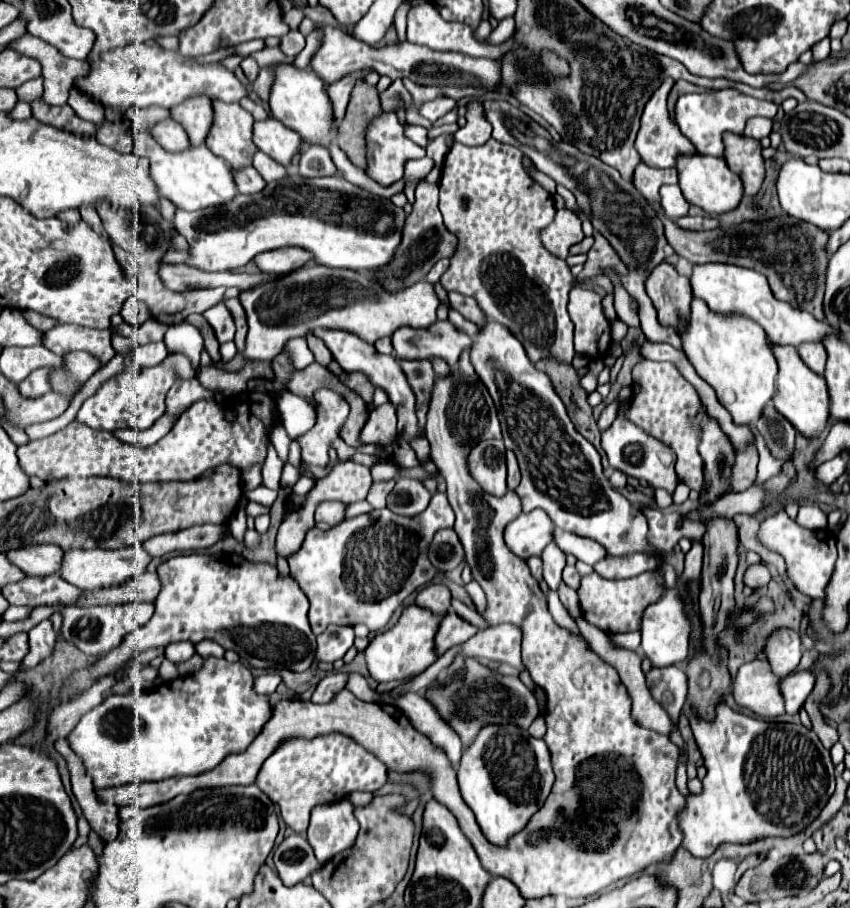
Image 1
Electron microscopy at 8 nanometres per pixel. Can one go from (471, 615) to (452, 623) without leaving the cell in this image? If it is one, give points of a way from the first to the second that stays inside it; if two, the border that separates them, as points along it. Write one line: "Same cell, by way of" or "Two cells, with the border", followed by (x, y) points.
Two cells, with the border (451, 610), (455, 611), (460, 617), (462, 617), (462, 619), (468, 621), (468, 623), (474, 625), (474, 627), (478, 627), (478, 629)

